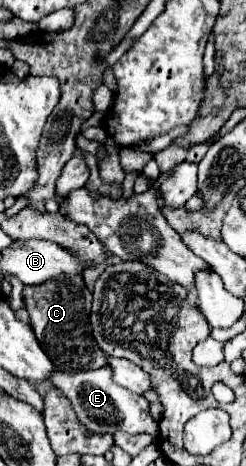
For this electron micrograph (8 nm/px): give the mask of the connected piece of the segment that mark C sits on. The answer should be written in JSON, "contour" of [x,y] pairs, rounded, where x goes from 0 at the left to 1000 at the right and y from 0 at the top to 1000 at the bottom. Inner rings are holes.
{"contour":[[[252,592],[236,601],[203,601],[163,614],[106,614],[89,631],[106,639],[122,700],[146,712],[171,751],[187,751],[187,760],[244,798],[301,803],[431,785],[439,768],[374,721],[374,695],[366,695],[374,631],[358,627],[325,592]]]}

